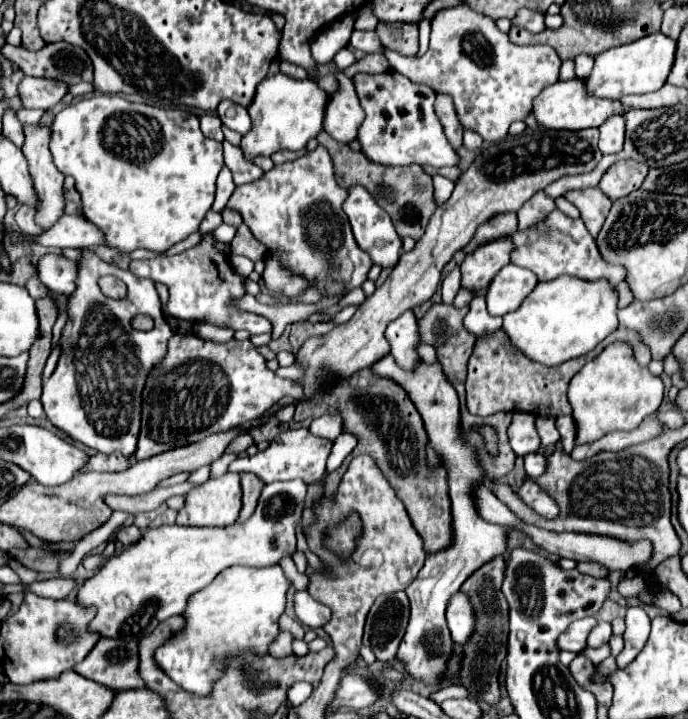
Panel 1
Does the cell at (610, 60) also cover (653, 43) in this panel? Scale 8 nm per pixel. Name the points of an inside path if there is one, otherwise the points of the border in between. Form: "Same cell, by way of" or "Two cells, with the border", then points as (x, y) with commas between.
Same cell, by way of (631, 56)

